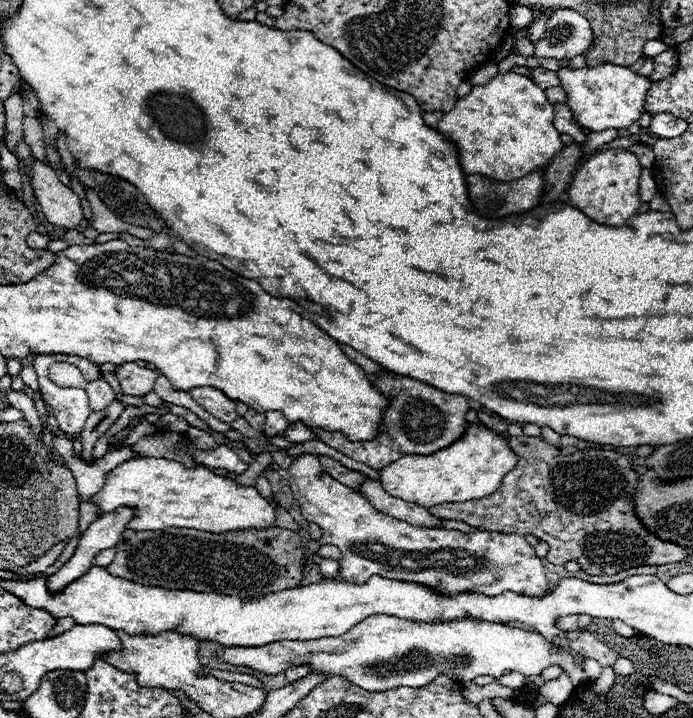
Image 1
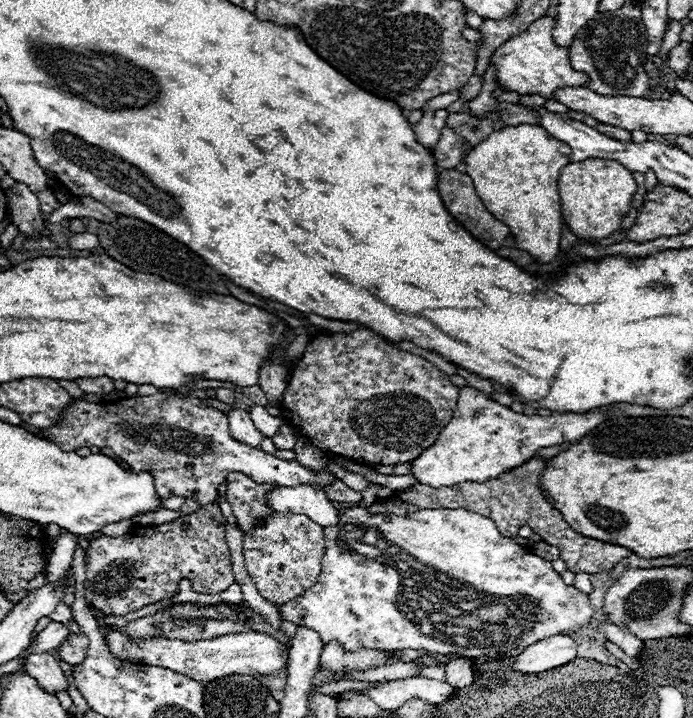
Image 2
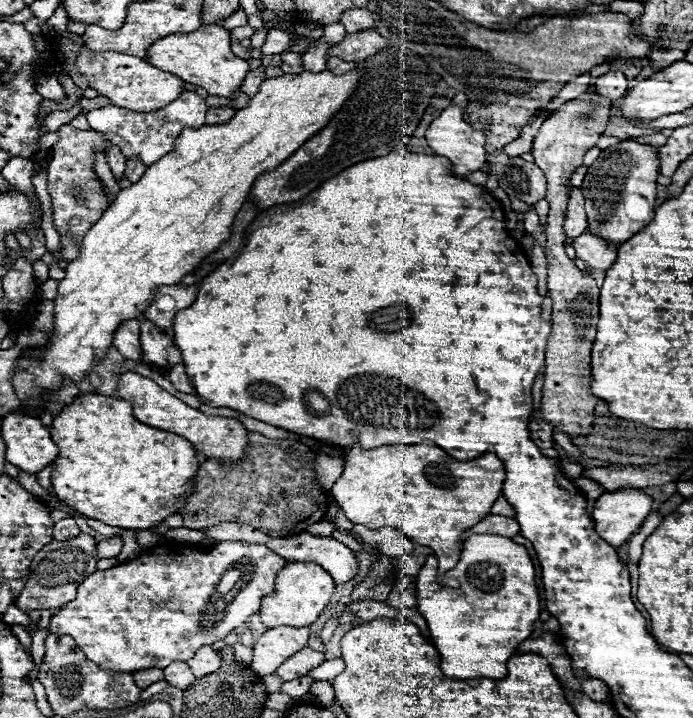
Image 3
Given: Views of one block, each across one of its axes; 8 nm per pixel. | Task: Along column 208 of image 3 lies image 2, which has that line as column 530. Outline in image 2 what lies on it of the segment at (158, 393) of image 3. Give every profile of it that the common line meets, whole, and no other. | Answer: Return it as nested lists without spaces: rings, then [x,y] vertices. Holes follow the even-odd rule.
[[[462,388],[456,412],[450,424],[440,432],[436,444],[412,460],[412,476],[420,484],[432,488],[454,486],[462,482],[486,482],[498,478],[500,474],[522,466],[528,462],[540,448],[558,446],[564,442],[580,440],[592,428],[604,422],[604,414],[592,410],[584,414],[562,412],[554,416],[526,416],[516,414],[510,408],[500,406],[494,400],[488,400],[476,388]]]

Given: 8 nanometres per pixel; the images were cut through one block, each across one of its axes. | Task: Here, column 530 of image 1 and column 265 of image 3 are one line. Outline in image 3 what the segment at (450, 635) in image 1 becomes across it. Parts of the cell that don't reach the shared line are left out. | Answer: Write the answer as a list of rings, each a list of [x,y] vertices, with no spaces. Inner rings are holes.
[[[278,626],[266,630],[260,640],[254,644],[254,660],[250,668],[258,676],[274,674],[278,666],[284,664],[294,652],[306,648],[310,636],[310,628],[292,628],[292,626]]]

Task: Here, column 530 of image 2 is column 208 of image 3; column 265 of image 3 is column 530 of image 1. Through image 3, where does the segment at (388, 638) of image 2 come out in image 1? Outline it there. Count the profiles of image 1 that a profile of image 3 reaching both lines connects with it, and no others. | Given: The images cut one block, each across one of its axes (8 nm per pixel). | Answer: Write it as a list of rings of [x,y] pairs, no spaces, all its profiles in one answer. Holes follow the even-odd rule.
[[[302,454],[294,458],[290,466],[290,488],[294,498],[298,500],[300,512],[308,522],[314,522],[322,528],[320,544],[332,544],[342,552],[338,560],[338,578],[350,584],[364,584],[374,574],[390,580],[422,584],[426,588],[436,590],[438,594],[456,596],[456,594],[484,594],[484,596],[498,596],[506,590],[522,594],[522,596],[546,596],[550,590],[550,582],[546,578],[546,570],[542,560],[536,556],[534,548],[524,540],[520,534],[504,534],[492,530],[478,530],[474,534],[464,534],[460,530],[444,530],[444,528],[422,528],[412,526],[408,522],[396,520],[384,512],[378,512],[362,494],[354,492],[352,488],[332,480],[322,468],[316,454]]]

